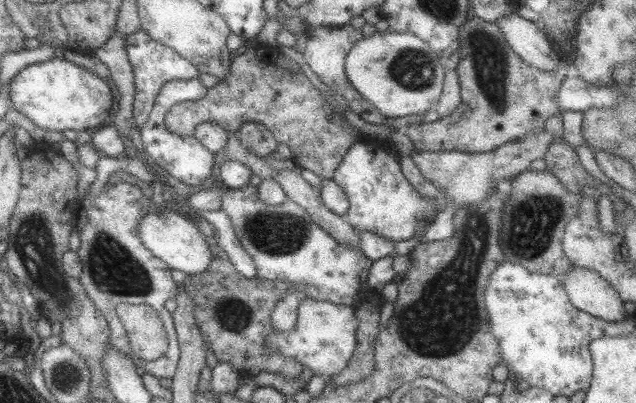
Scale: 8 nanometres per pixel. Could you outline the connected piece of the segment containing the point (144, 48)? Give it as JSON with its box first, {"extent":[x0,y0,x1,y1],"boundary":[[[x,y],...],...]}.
{"extent":[124,31,199,131],"boundary":[[[142,31],[126,34],[124,39],[124,50],[128,56],[128,62],[132,66],[134,74],[134,99],[132,99],[132,115],[136,125],[136,130],[140,131],[142,125],[146,124],[148,114],[154,105],[159,89],[172,80],[186,80],[197,78],[199,71],[196,70],[194,64],[189,60],[180,57],[173,49],[167,48],[165,45],[151,43],[149,36]]]}

